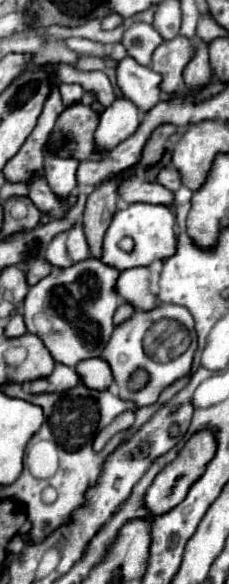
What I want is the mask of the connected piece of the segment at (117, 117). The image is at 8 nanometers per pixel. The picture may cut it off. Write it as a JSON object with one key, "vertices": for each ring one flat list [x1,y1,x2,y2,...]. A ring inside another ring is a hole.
{"vertices":[[119,99,99,115,95,142,99,151,108,153,117,143,131,137,141,125,141,111,129,101]]}

